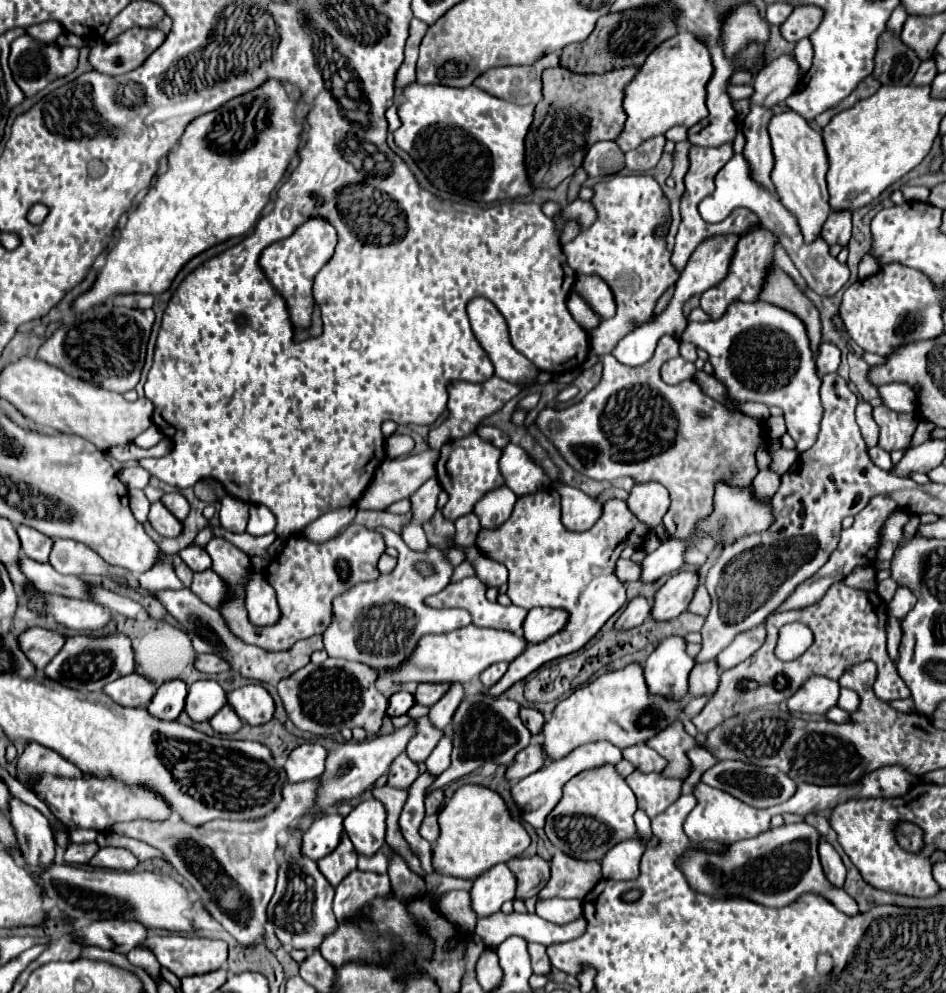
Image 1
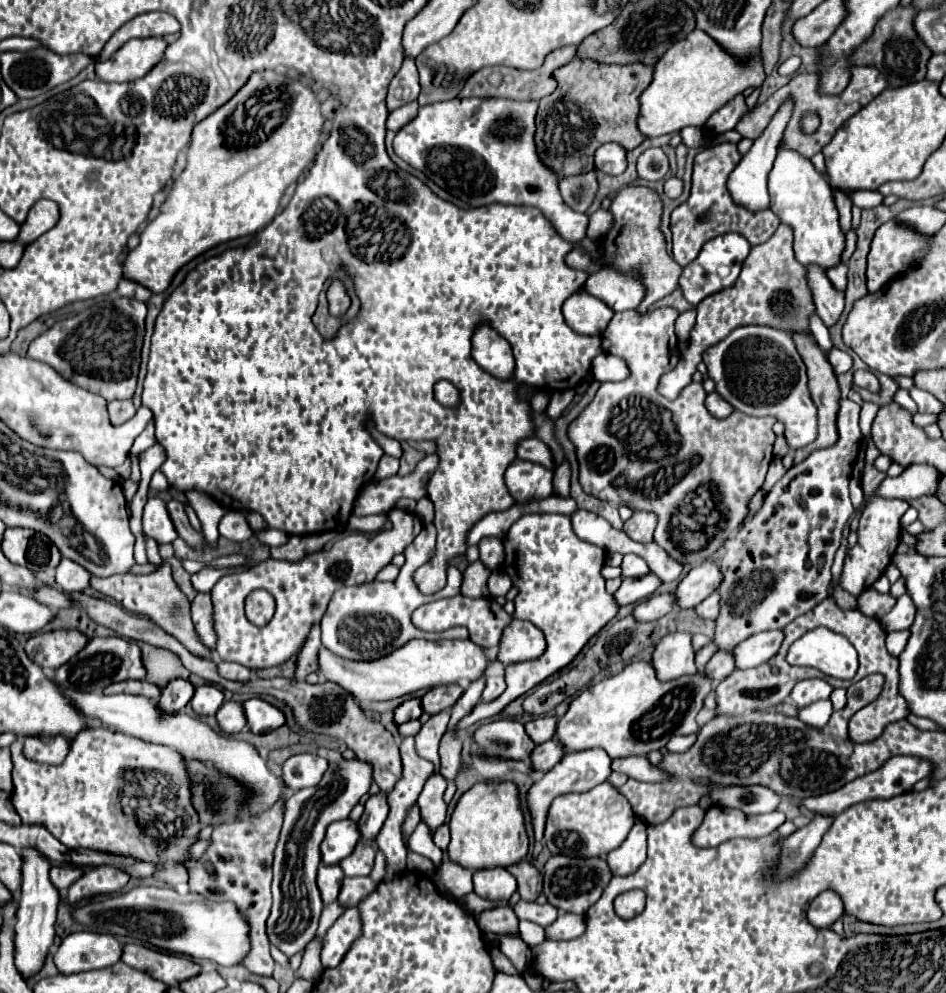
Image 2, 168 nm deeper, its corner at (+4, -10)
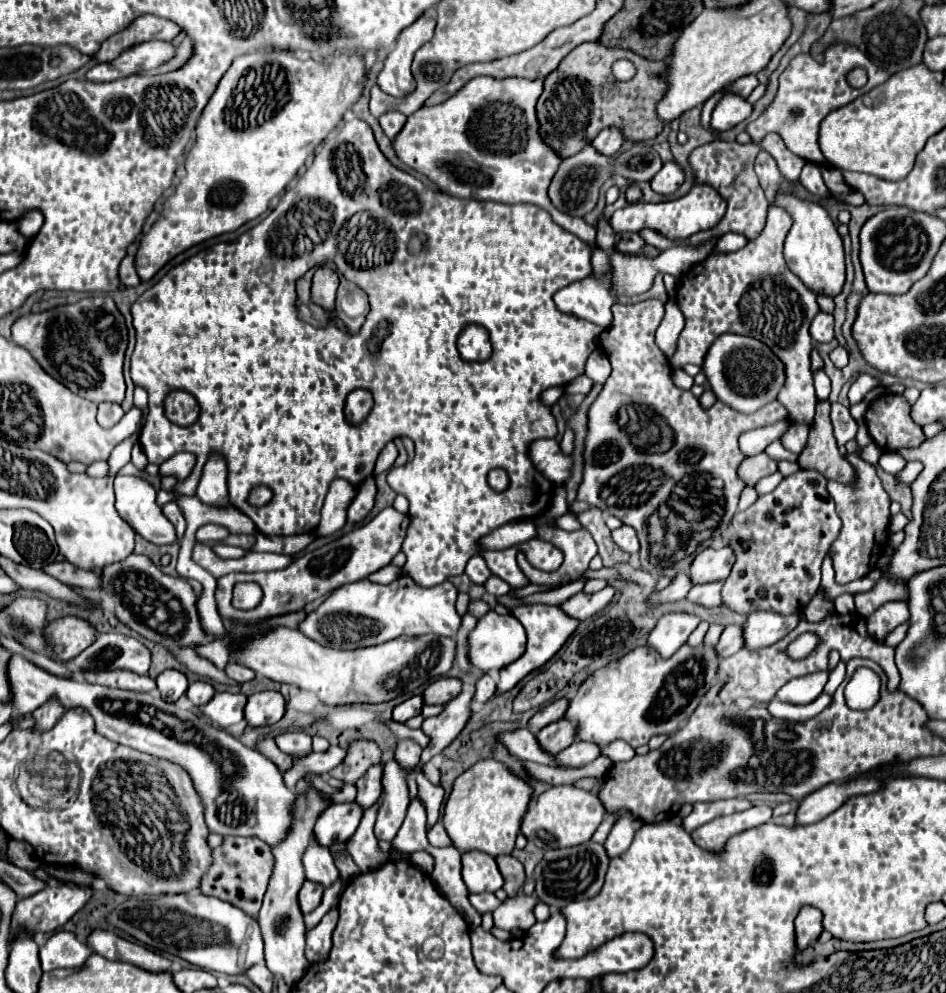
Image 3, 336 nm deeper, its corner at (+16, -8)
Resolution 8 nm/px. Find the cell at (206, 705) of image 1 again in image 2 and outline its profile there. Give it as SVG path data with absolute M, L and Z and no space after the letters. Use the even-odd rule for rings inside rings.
M202 685L202 687L196 687L190 705L192 705L192 711L196 715L208 717L208 715L216 715L216 711L222 705L222 699L224 699L224 695L222 695L222 691L218 687Z

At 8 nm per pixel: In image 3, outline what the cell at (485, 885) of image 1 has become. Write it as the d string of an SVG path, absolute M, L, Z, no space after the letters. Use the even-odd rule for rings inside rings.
M484 851L462 853L462 877L470 893L494 893L504 883L494 857Z

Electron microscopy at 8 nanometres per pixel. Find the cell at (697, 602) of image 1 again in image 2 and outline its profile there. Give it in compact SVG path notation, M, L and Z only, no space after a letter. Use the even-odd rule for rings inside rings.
M714 593L710 597L706 597L700 605L694 607L694 611L698 613L698 617L702 619L716 619L716 611L718 611L718 603L720 603L720 597L716 597Z

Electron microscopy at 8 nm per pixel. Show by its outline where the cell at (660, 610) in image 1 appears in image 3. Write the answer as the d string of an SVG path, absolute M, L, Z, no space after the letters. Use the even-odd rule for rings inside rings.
M730 547L722 549L704 549L696 561L690 567L692 581L694 583L708 583L708 581L720 581L726 579L728 573L732 571L732 565L736 561L736 555Z

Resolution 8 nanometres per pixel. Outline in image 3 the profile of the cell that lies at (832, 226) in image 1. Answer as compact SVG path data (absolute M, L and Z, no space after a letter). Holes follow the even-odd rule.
M806 163L806 165L804 165L802 175L800 175L800 183L802 183L810 193L816 193L816 195L820 195L820 197L828 197L828 187L826 187L824 181L822 181L820 167L816 167L814 163Z

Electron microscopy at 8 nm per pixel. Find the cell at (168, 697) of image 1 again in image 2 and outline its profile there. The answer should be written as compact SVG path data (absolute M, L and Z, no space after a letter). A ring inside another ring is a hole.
M174 679L170 681L164 689L162 689L162 695L160 695L160 701L158 701L158 707L164 711L164 713L178 713L182 711L188 701L192 699L192 693L194 693L194 687L184 681L184 679Z

